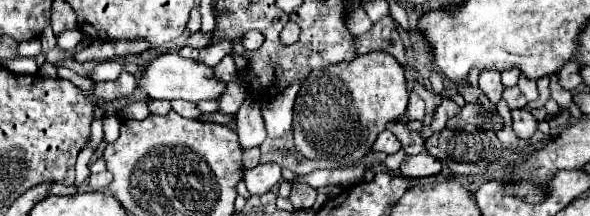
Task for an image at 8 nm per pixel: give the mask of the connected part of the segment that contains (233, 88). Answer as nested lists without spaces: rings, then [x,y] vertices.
[[[228,83],[224,93],[217,99],[219,111],[235,115],[246,97],[245,89],[237,83]]]

